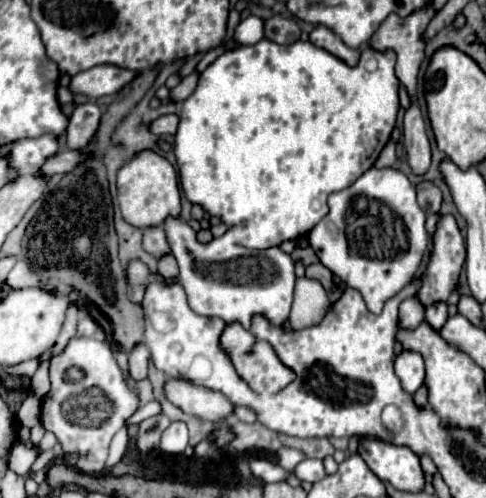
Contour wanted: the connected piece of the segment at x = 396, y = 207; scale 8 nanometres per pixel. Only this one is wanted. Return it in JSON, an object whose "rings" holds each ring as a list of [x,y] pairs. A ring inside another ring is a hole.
{"rings":[[[371,167],[353,185],[333,193],[329,197],[329,209],[331,211],[327,213],[327,217],[323,217],[309,231],[309,245],[319,257],[319,261],[327,269],[331,269],[333,275],[339,277],[343,285],[353,287],[363,295],[369,311],[381,313],[387,299],[397,295],[415,277],[429,247],[429,233],[425,231],[427,215],[425,211],[421,211],[417,203],[415,187],[399,169]]]}

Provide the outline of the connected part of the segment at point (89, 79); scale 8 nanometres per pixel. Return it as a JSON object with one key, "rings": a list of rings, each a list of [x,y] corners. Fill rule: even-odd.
{"rings":[[[97,65],[89,71],[81,71],[71,77],[69,91],[71,93],[81,93],[91,99],[99,99],[103,95],[117,93],[123,85],[127,85],[137,71],[121,69],[117,65]]]}

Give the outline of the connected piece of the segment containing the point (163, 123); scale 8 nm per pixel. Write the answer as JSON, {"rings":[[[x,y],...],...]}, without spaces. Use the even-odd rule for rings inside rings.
{"rings":[[[163,115],[157,121],[151,123],[151,131],[157,135],[167,135],[167,133],[177,133],[177,123],[179,123],[179,115]]]}

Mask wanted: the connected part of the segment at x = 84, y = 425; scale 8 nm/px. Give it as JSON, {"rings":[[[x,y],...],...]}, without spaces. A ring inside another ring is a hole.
{"rings":[[[73,337],[63,353],[51,357],[49,377],[51,389],[41,401],[43,427],[55,433],[65,451],[79,455],[79,471],[89,473],[97,469],[97,473],[89,475],[99,475],[105,469],[111,437],[137,411],[137,395],[123,379],[109,343],[97,337]],[[71,367],[83,371],[83,377],[69,381],[67,371]]]}

